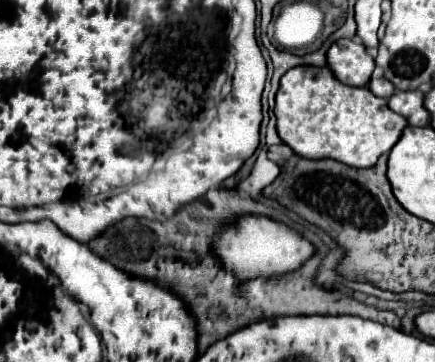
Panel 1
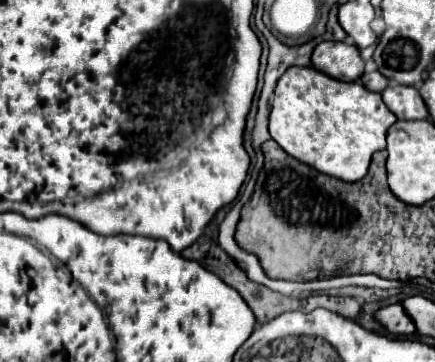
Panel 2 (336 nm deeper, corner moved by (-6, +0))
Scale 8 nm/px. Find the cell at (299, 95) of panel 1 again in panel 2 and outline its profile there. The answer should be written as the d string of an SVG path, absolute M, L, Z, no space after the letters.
M290 67L276 85L270 109L270 135L288 155L308 163L310 167L316 167L320 173L328 173L350 183L368 173L370 159L376 151L386 149L386 133L394 123L396 115L388 111L380 93L372 93L356 81L336 81L314 67Z

